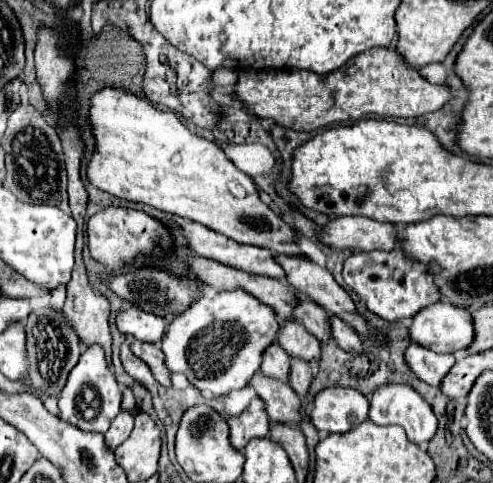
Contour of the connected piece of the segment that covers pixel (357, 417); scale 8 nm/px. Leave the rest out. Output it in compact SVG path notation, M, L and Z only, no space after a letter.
M328 387L314 397L310 421L318 431L348 433L368 417L368 399L350 387Z

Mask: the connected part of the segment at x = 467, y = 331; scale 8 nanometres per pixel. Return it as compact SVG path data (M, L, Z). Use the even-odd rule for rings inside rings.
M434 303L412 317L410 339L436 353L464 351L474 339L470 313L450 303Z

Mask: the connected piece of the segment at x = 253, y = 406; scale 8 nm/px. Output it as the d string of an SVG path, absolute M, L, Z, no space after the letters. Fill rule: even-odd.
M256 397L242 415L228 419L228 425L230 425L230 443L238 451L242 451L250 439L266 437L270 431L270 419L266 415L262 399Z

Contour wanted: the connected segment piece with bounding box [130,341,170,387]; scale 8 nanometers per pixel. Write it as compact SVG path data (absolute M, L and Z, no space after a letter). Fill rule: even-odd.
M136 341L130 345L132 353L136 357L140 357L152 371L152 375L156 377L158 383L162 385L170 385L170 371L166 371L166 365L164 365L164 355L162 355L162 349L160 345L156 343L144 343L144 341Z

